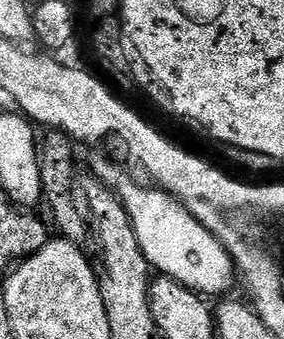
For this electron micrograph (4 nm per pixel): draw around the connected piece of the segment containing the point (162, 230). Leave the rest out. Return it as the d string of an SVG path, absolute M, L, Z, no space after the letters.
M111 160L97 161L94 175L102 184L112 189L125 206L125 210L135 227L137 242L141 242L141 250L145 254L145 258L159 276L167 276L170 280L176 280L178 284L192 288L193 291L207 298L219 295L222 297L227 294L222 294L222 292L229 291L234 284L237 284L235 263L231 261L231 256L225 250L225 246L212 232L205 230L205 226L201 226L201 222L197 222L197 218L193 214L189 214L189 210L180 200L176 200L175 197L164 192L162 188L148 186L146 183L143 183L144 185L134 184Z

